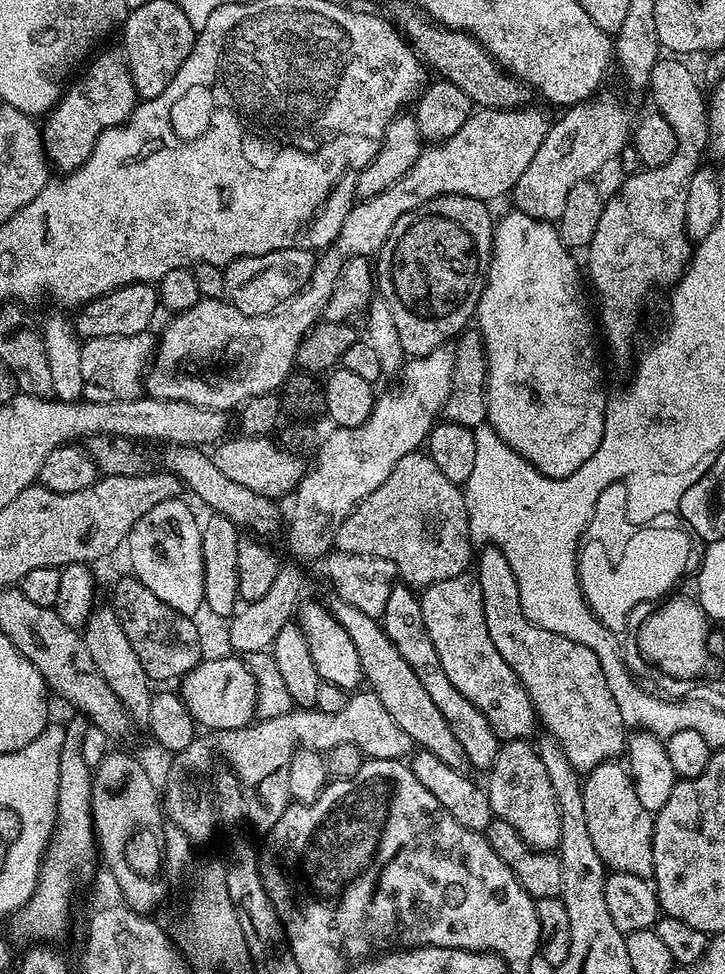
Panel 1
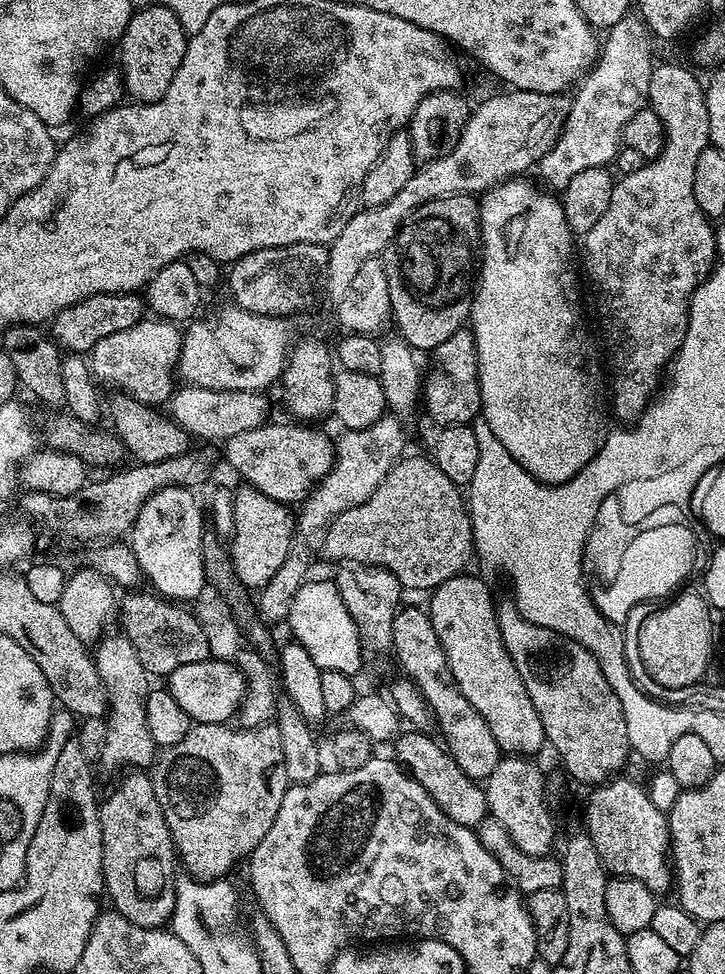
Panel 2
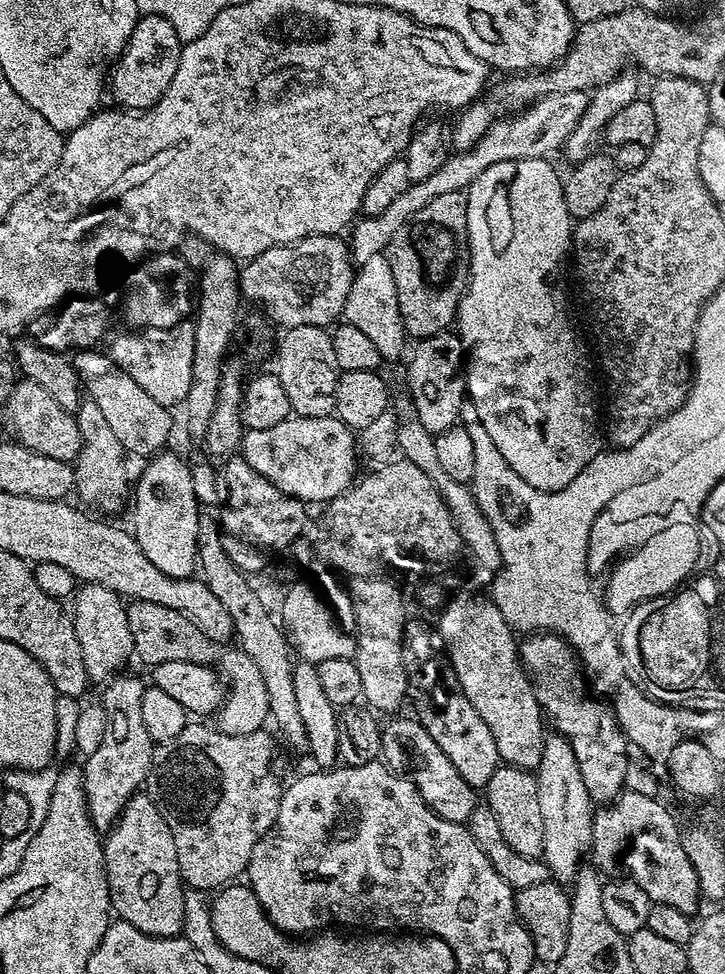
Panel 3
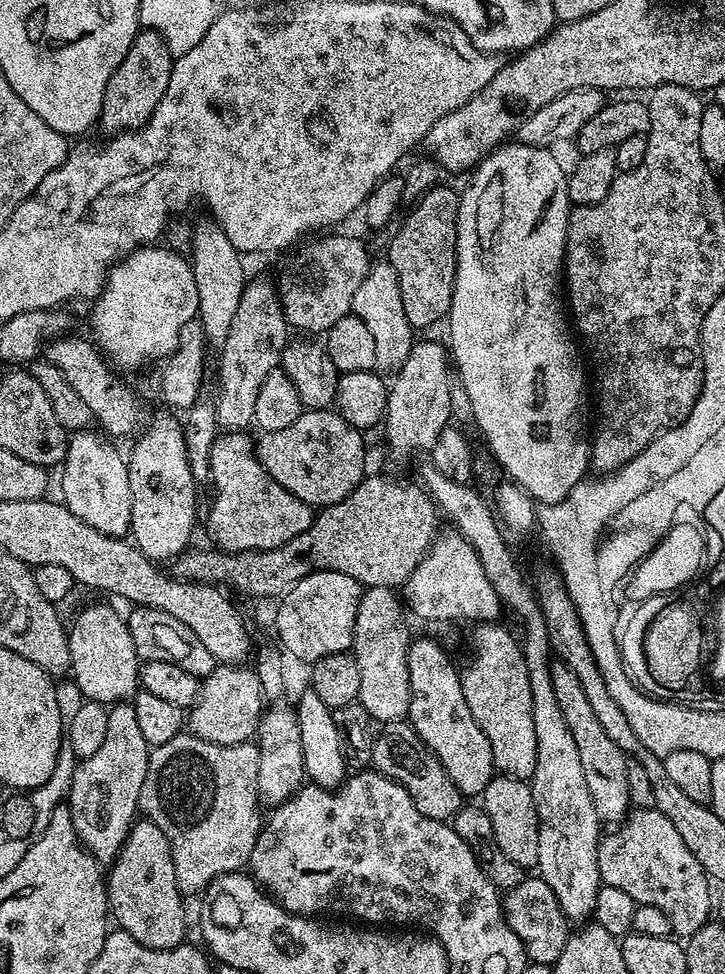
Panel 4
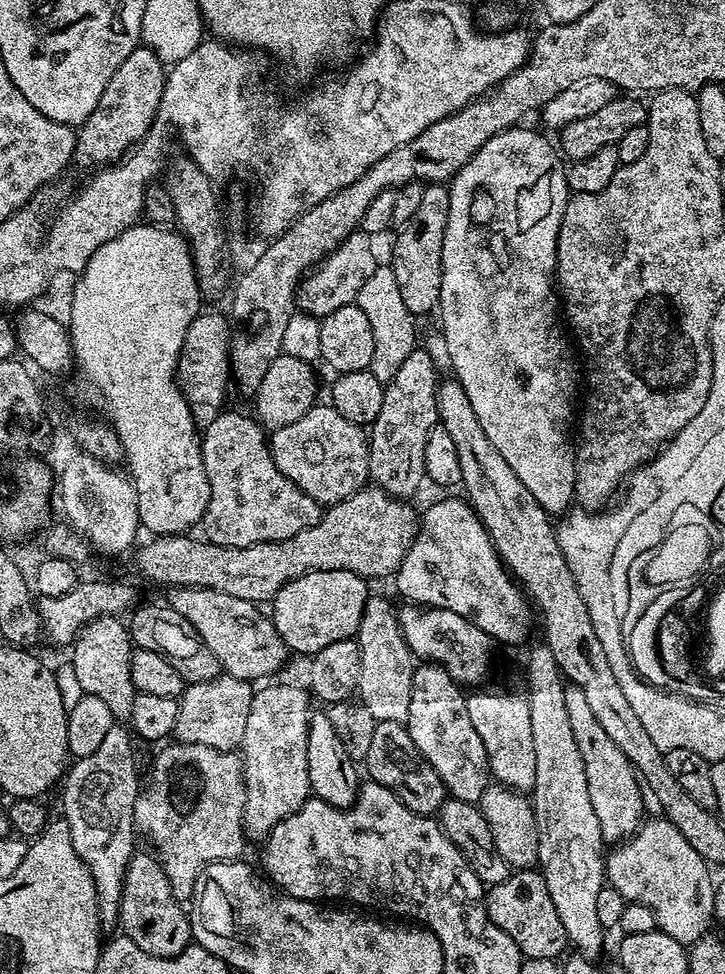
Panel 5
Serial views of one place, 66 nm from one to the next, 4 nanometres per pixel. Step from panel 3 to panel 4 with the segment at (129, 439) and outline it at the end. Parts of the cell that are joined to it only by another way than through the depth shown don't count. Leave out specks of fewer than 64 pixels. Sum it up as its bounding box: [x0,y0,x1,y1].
[46,334,146,437]

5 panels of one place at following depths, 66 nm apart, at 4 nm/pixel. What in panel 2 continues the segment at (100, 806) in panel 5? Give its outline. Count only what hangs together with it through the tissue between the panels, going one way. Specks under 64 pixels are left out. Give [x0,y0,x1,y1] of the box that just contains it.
[94,634,158,772]

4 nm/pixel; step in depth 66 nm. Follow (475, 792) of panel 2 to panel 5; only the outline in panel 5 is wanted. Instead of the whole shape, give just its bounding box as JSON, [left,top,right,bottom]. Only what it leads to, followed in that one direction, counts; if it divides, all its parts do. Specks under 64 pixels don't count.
[362,722,446,816]

